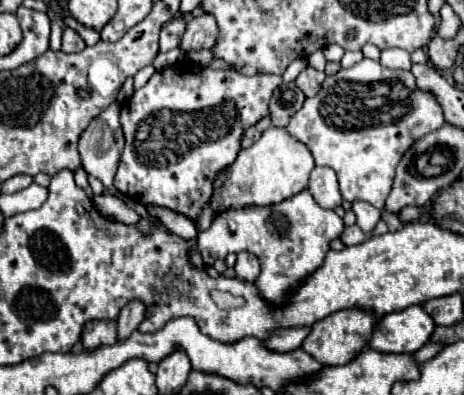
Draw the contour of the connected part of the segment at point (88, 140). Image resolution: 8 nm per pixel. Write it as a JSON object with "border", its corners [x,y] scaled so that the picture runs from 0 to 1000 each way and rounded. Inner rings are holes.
{"border":[[[239,261],[231,276],[222,276],[205,301],[196,301],[196,311],[188,316],[188,327],[175,337],[170,347],[170,387],[175,387],[175,408],[179,408],[179,428],[209,448],[226,476],[248,499],[269,511],[282,529],[287,529],[304,549],[321,544],[310,519],[269,494],[261,491],[244,471],[244,448],[248,448],[248,433],[252,433],[252,418],[256,418],[256,397],[261,397],[261,382],[265,382],[265,332],[261,332],[261,311],[256,311],[256,261]]]}

